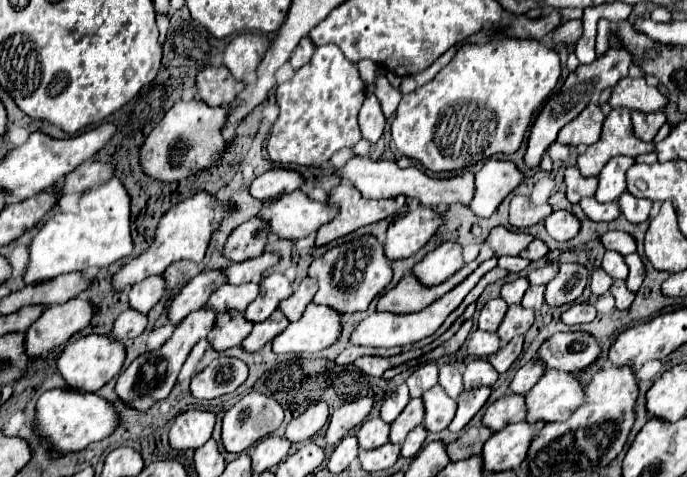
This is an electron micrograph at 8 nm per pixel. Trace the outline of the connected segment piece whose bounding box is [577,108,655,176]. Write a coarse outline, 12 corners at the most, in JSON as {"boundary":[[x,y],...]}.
{"boundary":[[613,108],[601,138],[577,158],[597,176],[615,156],[637,158],[655,146],[633,134],[629,110]]}

